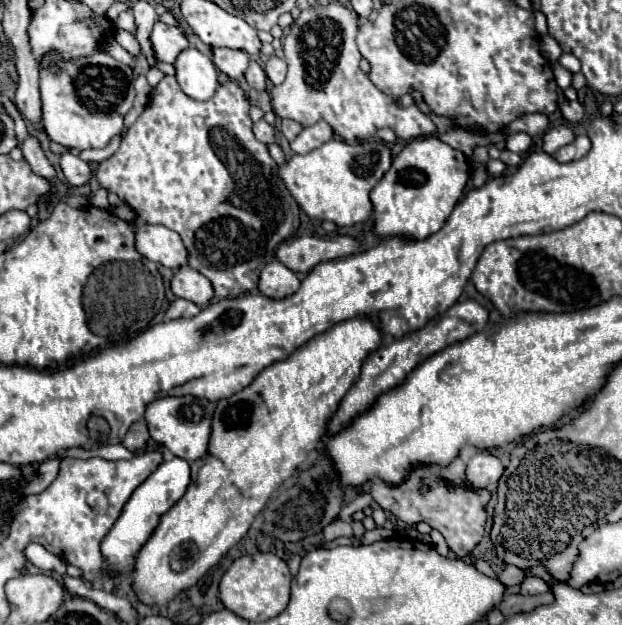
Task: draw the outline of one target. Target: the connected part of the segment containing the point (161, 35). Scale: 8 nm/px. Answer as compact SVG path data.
M156 21L150 39L152 39L154 51L162 63L174 63L176 57L184 49L190 47L190 43L188 43L186 35L180 31L180 27L170 27L160 21Z

